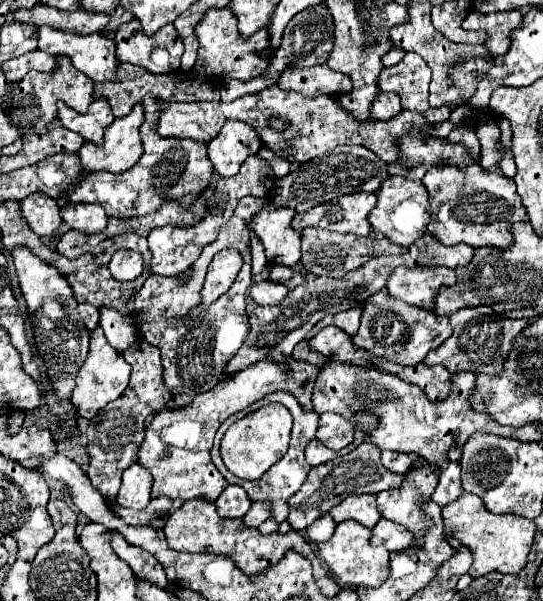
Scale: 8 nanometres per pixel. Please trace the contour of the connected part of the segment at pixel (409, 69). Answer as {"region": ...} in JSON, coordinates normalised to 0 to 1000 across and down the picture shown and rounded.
{"region":[[[751,87],[737,106],[707,113],[696,130],[696,146],[722,150],[737,160],[744,183],[762,183],[781,190],[781,196],[796,206],[818,203],[829,196],[829,180],[796,180],[788,170],[788,140],[792,140],[792,116],[785,103],[770,93]]]}

